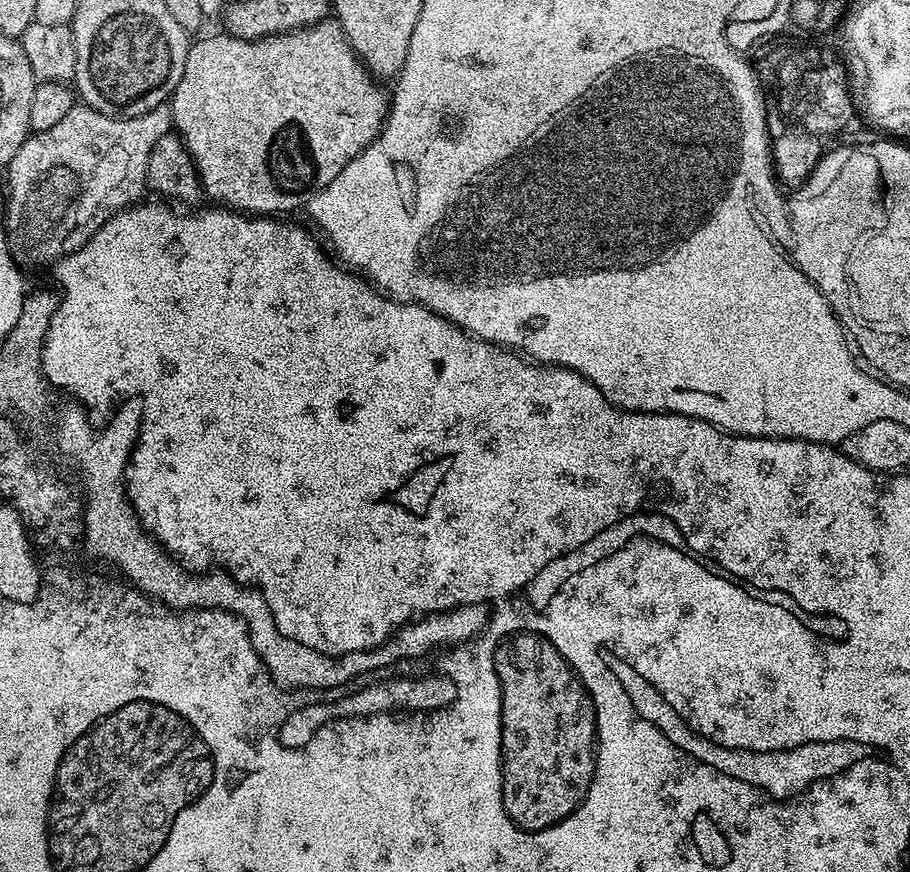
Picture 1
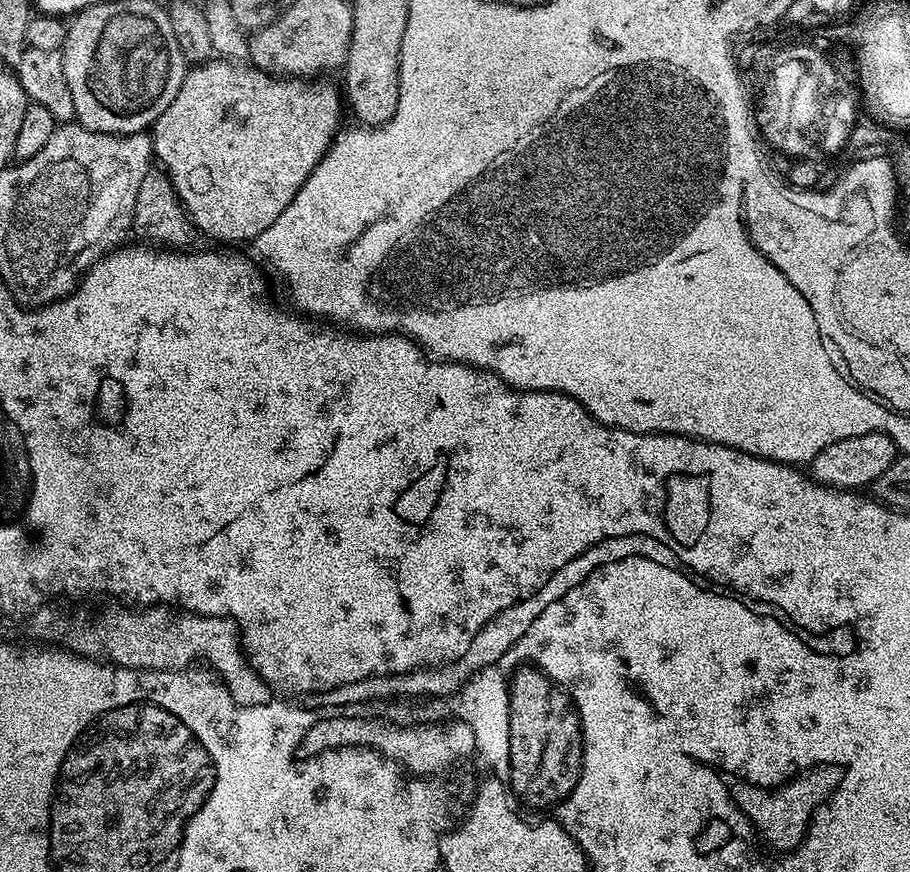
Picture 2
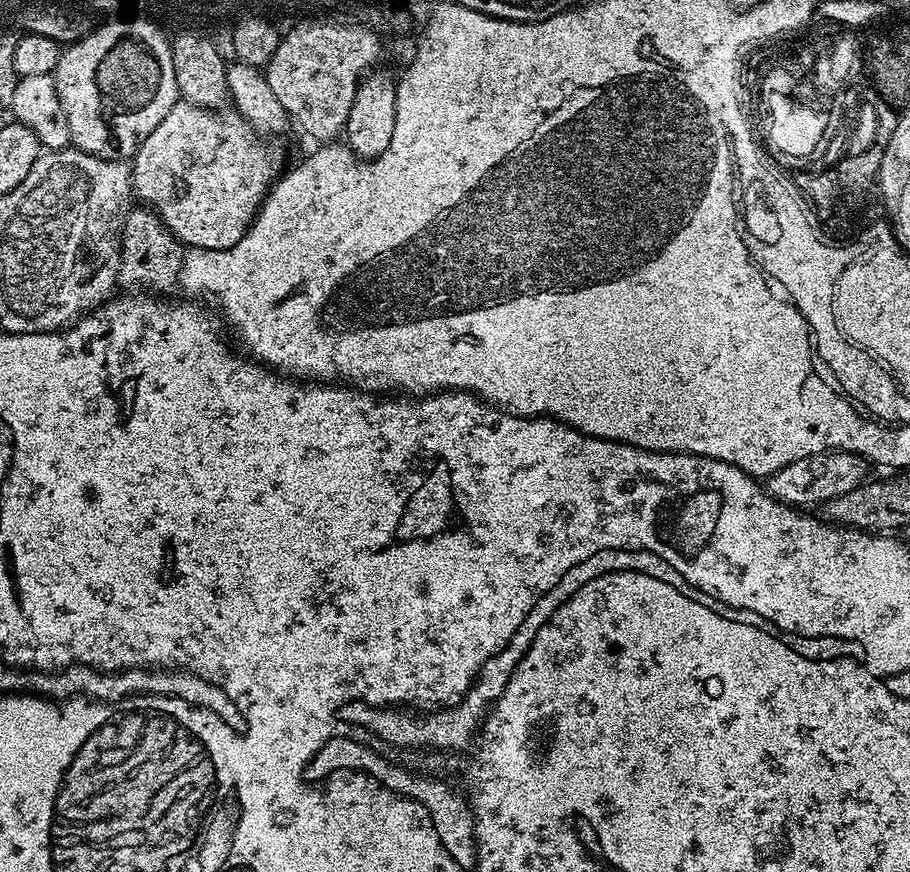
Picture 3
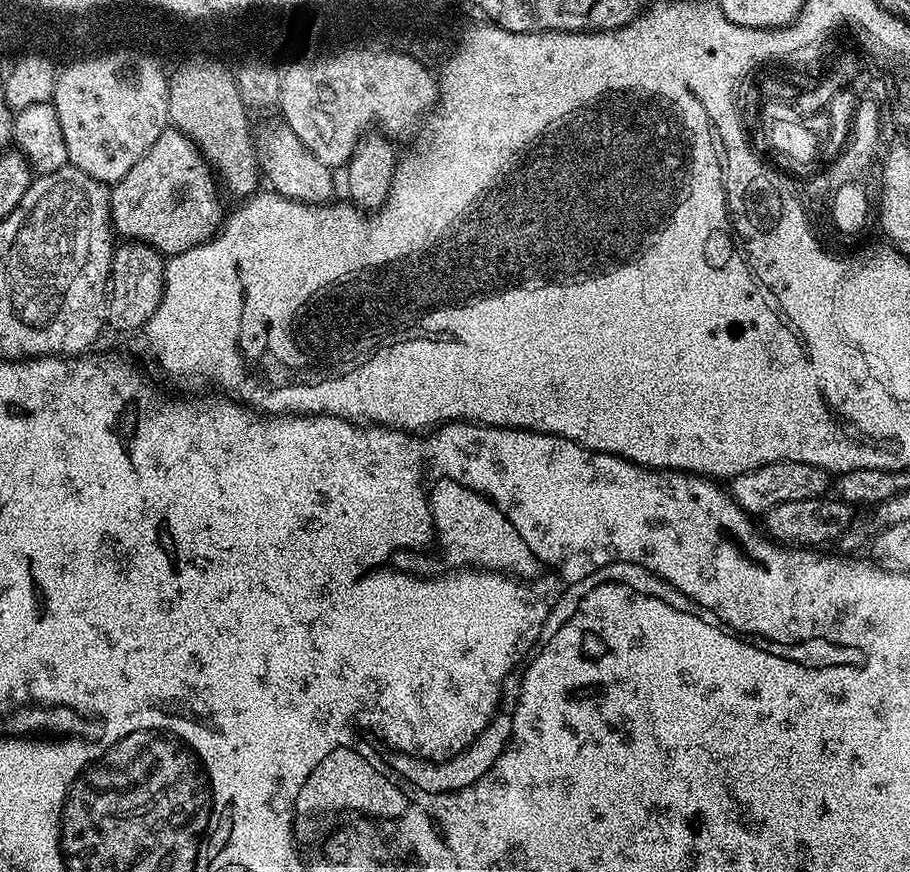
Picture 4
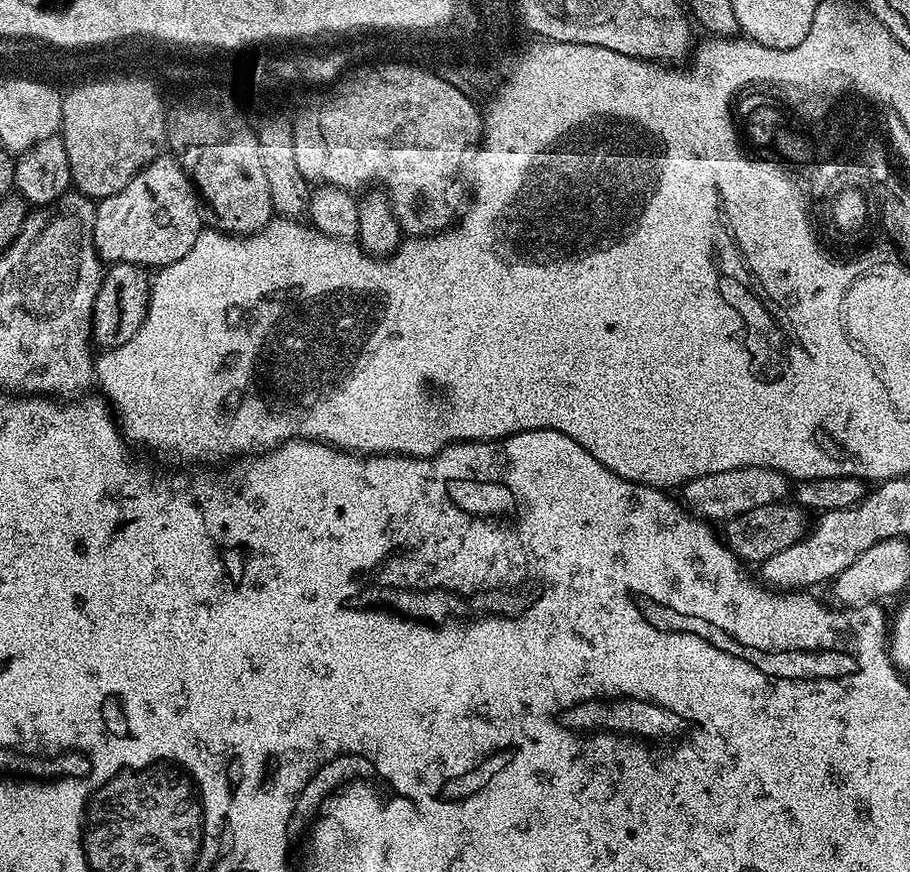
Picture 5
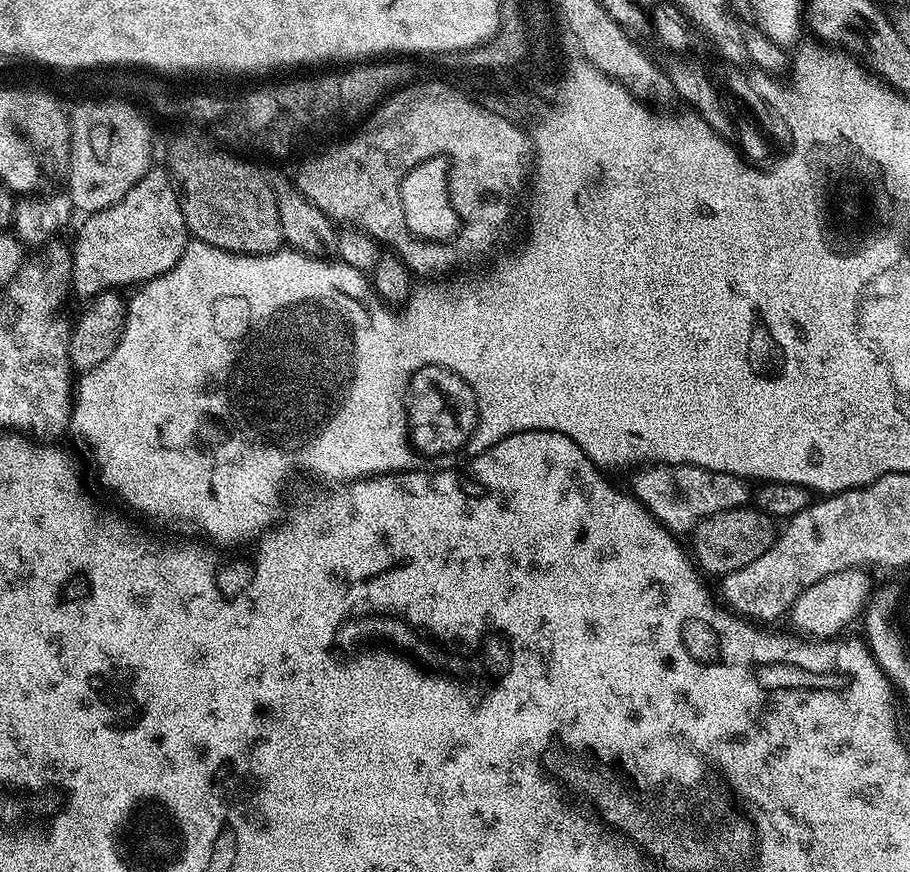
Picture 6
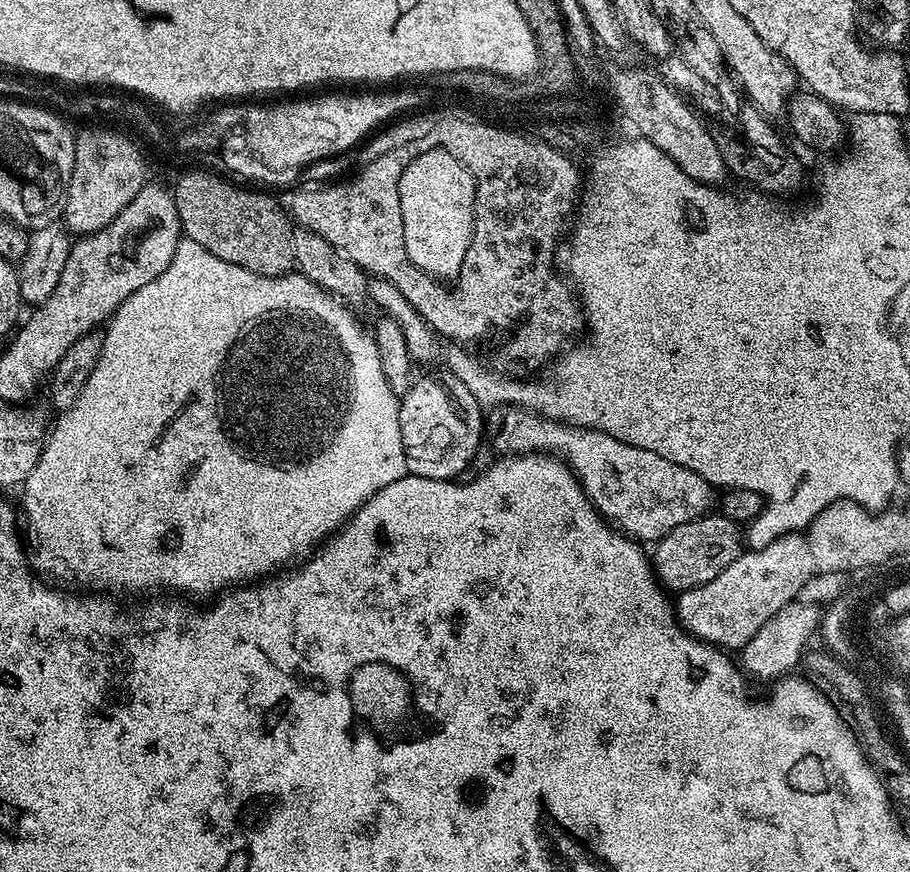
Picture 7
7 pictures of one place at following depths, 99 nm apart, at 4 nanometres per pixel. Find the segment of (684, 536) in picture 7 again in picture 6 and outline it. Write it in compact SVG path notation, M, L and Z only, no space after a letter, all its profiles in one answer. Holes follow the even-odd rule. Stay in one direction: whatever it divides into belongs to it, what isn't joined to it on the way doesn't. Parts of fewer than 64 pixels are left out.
M745 506L719 512L701 520L690 533L690 555L705 577L723 578L742 566L750 566L754 558L766 554L778 535L778 524L771 516L760 512L755 506Z

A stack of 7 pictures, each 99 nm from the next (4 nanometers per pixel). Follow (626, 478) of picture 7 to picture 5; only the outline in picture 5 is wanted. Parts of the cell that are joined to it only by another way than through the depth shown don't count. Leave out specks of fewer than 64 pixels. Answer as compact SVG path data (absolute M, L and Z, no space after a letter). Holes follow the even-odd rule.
M746 466L738 470L722 470L718 474L706 474L683 485L682 500L697 517L709 522L727 522L736 516L746 514L758 506L781 503L789 495L790 480L784 473L773 468Z

